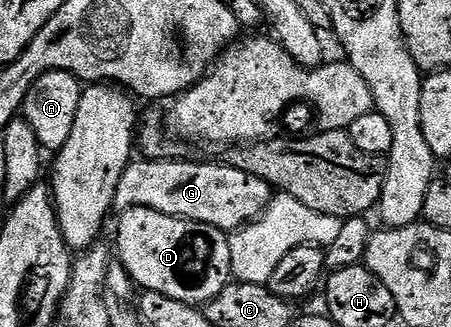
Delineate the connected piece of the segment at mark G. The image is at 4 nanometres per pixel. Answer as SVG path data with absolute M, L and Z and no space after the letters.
M134 159L125 167L123 178L119 178L113 199L114 209L122 213L132 208L150 208L159 210L159 214L194 220L232 234L261 217L273 201L275 189L255 174L247 174L228 162L196 164L185 159Z

